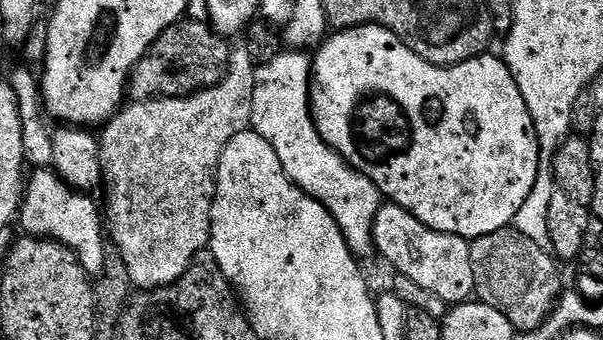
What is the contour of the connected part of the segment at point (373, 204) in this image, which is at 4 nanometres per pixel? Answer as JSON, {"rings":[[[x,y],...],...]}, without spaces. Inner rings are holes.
{"rings":[[[283,51],[257,69],[251,129],[275,147],[285,174],[330,213],[341,228],[349,250],[364,259],[375,249],[373,220],[381,210],[383,198],[371,179],[357,172],[321,137],[311,112],[311,57],[305,53],[308,52]]]}

